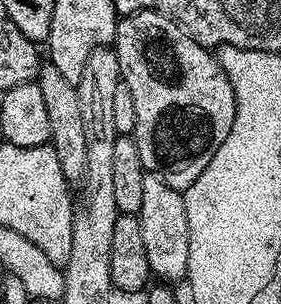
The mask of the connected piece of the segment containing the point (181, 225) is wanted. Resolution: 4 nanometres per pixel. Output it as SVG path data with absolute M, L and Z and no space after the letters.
M147 173L141 212L137 217L152 275L167 284L176 284L179 281L182 283L189 268L189 224L185 216L183 194L174 190L168 182L163 182L161 176Z

